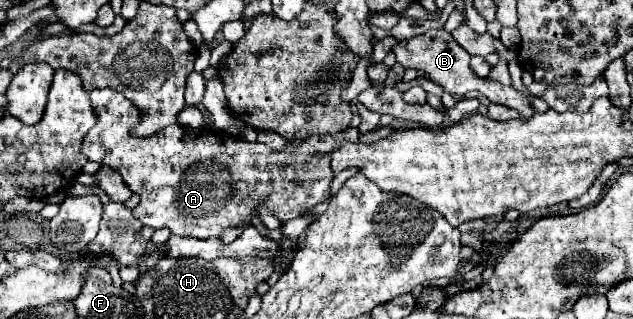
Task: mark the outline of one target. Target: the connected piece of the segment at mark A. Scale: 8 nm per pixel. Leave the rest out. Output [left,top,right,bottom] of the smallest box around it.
[82,89,360,239]

